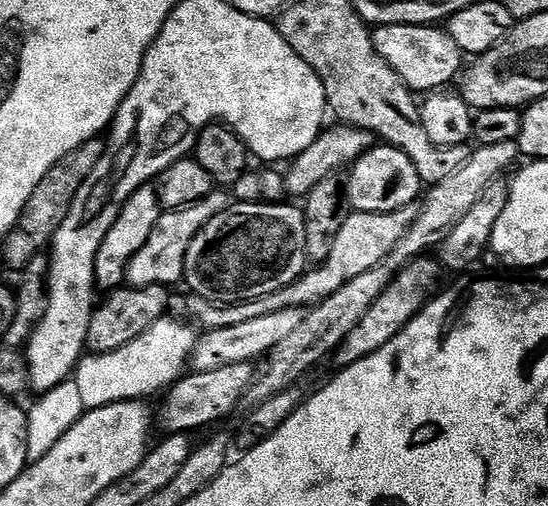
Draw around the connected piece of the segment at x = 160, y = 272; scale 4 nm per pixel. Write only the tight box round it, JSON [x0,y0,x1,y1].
[125,188,230,288]

